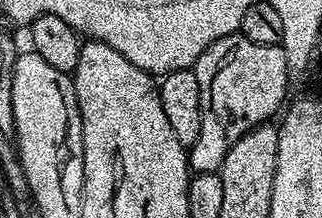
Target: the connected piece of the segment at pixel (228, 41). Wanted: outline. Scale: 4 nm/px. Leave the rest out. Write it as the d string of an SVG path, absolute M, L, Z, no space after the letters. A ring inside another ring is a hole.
M236 32L221 36L209 44L203 55L195 61L193 69L197 84L201 84L201 136L197 136L197 144L189 147L189 166L195 174L214 174L222 167L225 156L229 156L229 148L233 148L233 144L237 144L245 132L254 126L270 123L271 117L284 109L289 87L287 51L282 45L253 44L253 40Z

